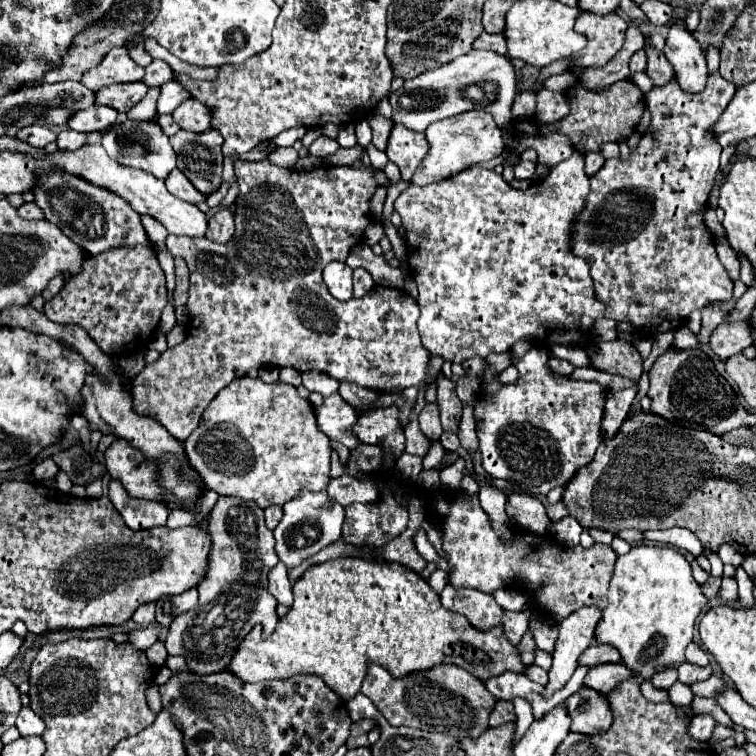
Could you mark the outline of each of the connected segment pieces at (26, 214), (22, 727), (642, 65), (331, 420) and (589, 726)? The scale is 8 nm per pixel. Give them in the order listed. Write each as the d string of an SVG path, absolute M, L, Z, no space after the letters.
M23 203L23 205L17 209L17 213L19 213L23 219L41 219L41 217L43 217L41 209L39 209L35 203Z
M21 707L15 727L23 737L27 737L27 735L41 735L45 729L45 723L31 707Z
M641 49L637 51L631 61L629 61L629 67L631 67L631 73L639 73L639 71L645 71L647 69L647 53Z
M337 393L333 397L327 397L325 403L315 409L315 413L317 425L321 425L321 431L327 433L333 441L339 441L349 449L357 449L361 445L359 437L353 433L353 425L357 423L359 415Z
M579 689L567 699L567 703L569 715L573 719L571 731L595 735L613 725L613 709L609 701L603 693L595 693L595 689Z

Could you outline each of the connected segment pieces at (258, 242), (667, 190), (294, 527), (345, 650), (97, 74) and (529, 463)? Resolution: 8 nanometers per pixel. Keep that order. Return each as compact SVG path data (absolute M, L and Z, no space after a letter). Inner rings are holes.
M267 159L263 161L235 161L235 175L239 177L239 197L237 197L237 209L235 209L235 235L231 237L229 243L213 243L209 239L199 239L199 237L181 237L181 235L167 235L165 245L169 249L169 253L173 257L181 257L189 271L191 271L191 287L189 287L189 301L187 301L187 309L189 309L189 323L187 323L187 337L185 341L181 341L175 347L169 347L155 363L145 365L145 369L133 379L133 399L135 399L135 407L139 413L145 415L153 415L157 421L161 421L167 431L177 437L179 441L185 441L193 429L197 429L201 413L205 411L205 407L209 405L209 401L219 393L221 387L227 387L231 381L245 377L251 369L261 369L265 365L271 367L293 367L301 373L305 371L323 371L329 377L337 379L337 381L349 381L355 383L359 387L367 387L367 389L375 389L375 391L393 391L393 389L405 389L405 387L417 387L417 389L429 389L429 387L437 387L439 385L439 375L431 377L427 381L427 371L429 371L429 351L421 345L421 337L417 331L417 319L419 319L419 305L417 301L407 295L403 289L395 289L395 287L375 287L370 290L367 295L361 298L351 298L345 303L339 303L331 293L327 293L327 287L323 283L321 271L327 263L335 261L345 261L349 255L349 247L353 247L355 243L361 243L363 239L363 231L367 227L367 223L371 221L369 215L369 199L373 197L375 189L377 189L377 179L375 179L375 169L373 167L339 167L339 165L325 165L325 167L317 167L313 171L297 171L297 169L285 169L285 167L277 167L273 163L269 163Z
M719 71L709 73L705 89L699 93L683 91L673 77L665 85L655 85L647 95L651 125L639 147L627 163L605 161L591 177L591 193L581 213L581 221L573 227L573 251L591 261L591 277L597 287L597 297L609 305L609 317L615 321L633 321L647 333L669 331L671 323L689 317L691 311L705 307L711 301L727 301L733 295L733 281L715 253L715 237L703 223L707 197L719 169L721 145L711 127L733 99L735 83L721 77Z
M301 491L297 497L293 497L283 505L283 517L275 527L275 541L277 541L275 551L279 561L285 563L287 569L293 569L299 567L305 559L319 553L323 547L339 541L343 519L345 519L343 507L329 501L325 491L319 493Z
M331 559L309 567L295 583L295 603L285 617L279 619L277 629L263 639L263 627L255 625L245 641L241 641L237 655L233 657L227 671L237 673L243 681L259 683L269 679L285 679L293 673L315 673L343 699L359 693L361 681L367 673L367 661L381 663L391 669L393 675L405 675L411 671L431 669L439 663L457 663L481 681L499 675L507 669L525 671L519 653L509 647L501 629L477 633L475 643L467 643L465 619L459 613L443 609L439 595L429 587L429 583L401 563L381 563L375 559Z
M117 47L107 53L101 65L85 71L81 83L93 91L99 91L113 83L141 81L143 75L145 75L145 69L129 57L129 47Z
M531 347L523 357L513 355L513 365L519 371L519 381L515 385L503 385L495 397L483 399L479 395L475 403L475 419L481 421L477 423L477 437L483 469L489 477L507 479L529 489L531 493L547 495L555 487L565 487L575 471L593 459L597 445L603 441L601 417L605 389L598 383L573 381L569 377L549 373L545 369L547 349Z

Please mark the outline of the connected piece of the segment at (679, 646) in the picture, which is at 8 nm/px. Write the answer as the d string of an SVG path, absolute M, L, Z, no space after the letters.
M633 545L629 553L619 555L615 573L607 593L609 605L595 629L599 643L609 643L619 649L623 663L643 679L649 679L655 671L665 667L679 667L685 661L685 647L691 643L697 615L707 607L707 597L701 593L701 585L691 573L691 563L673 547L663 545Z

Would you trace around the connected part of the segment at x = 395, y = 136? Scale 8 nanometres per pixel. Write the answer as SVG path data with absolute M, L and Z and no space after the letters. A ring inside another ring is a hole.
M395 125L385 153L393 163L399 165L401 177L409 181L415 169L429 153L429 141L425 133L413 133L413 131L407 131L403 125Z

